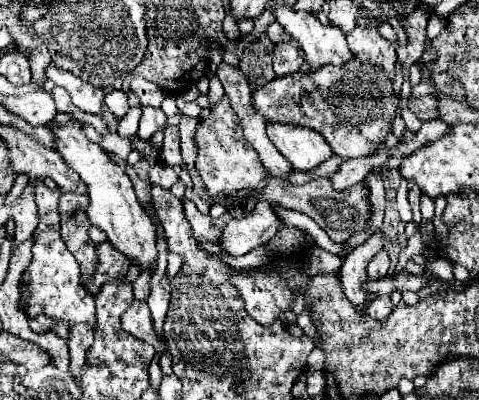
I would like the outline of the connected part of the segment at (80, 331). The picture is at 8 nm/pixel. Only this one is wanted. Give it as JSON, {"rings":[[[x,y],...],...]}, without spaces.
{"rings":[[[75,324],[71,326],[69,334],[69,368],[77,380],[81,380],[81,370],[85,366],[87,352],[93,344],[93,330],[91,326]]]}

